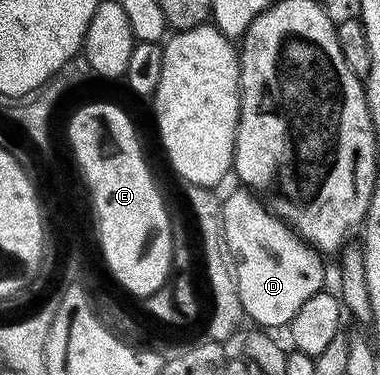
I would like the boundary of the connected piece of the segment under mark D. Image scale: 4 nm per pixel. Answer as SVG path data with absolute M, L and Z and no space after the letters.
M236 188L236 193L222 198L223 202L223 239L230 256L233 258L233 272L241 307L248 318L255 320L256 326L267 331L276 331L290 326L293 315L301 311L301 306L313 295L324 292L323 261L319 250L311 248L294 229L276 217L256 194L246 188Z

